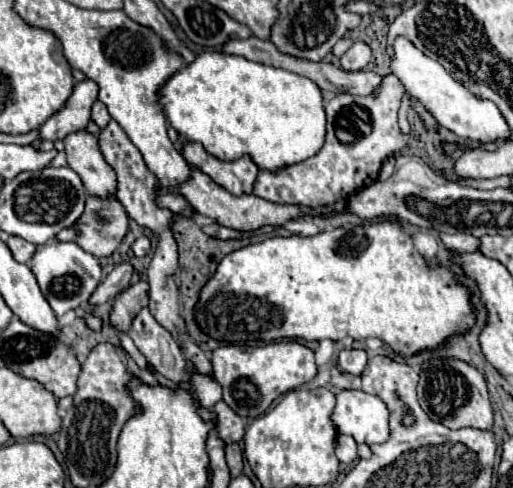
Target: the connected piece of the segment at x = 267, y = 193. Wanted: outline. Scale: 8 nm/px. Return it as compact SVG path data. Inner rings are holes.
M384 75L382 83L366 97L356 97L350 93L340 93L332 97L326 105L326 143L324 147L310 159L282 167L278 171L262 169L258 173L254 195L286 205L332 205L342 201L358 189L372 185L378 179L382 161L394 153L398 153L408 135L398 127L398 107L404 95L404 85L396 75Z

